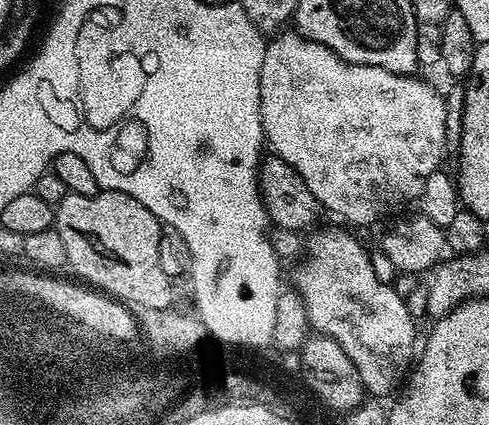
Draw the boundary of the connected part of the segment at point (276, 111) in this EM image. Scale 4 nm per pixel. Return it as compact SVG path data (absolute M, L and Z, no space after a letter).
M282 30L267 43L264 50L264 62L260 65L260 118L262 119L262 135L265 143L272 147L273 155L279 156L300 178L304 178L304 186L312 190L319 205L338 216L343 216L350 224L374 224L381 216L390 216L401 210L405 204L413 205L417 201L424 182L443 167L442 151L446 148L446 104L442 96L430 84L417 80L417 75L401 76L395 72L384 70L380 66L352 64L342 60L337 52L330 51L328 46L320 46L320 42L305 40L297 31Z

